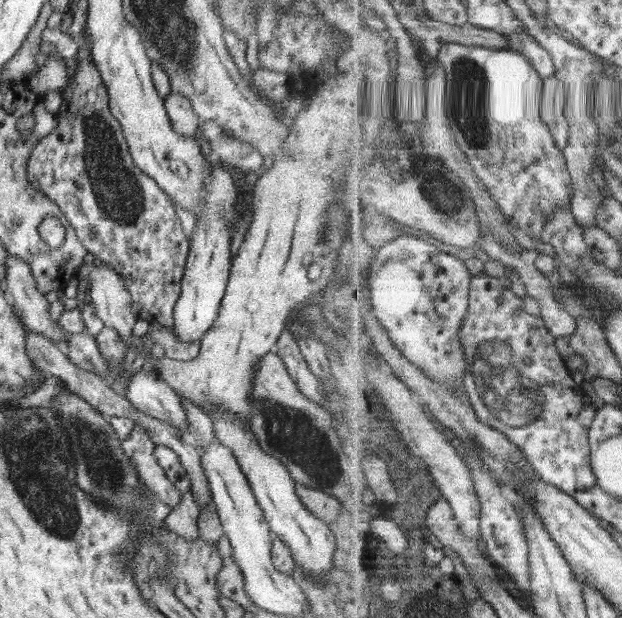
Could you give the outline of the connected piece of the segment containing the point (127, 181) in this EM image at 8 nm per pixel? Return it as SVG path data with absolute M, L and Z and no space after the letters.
M86 27L82 30L84 44L80 46L77 53L77 62L71 64L71 76L67 89L61 92L63 98L62 105L56 115L58 124L57 128L53 130L53 133L42 138L31 151L26 173L28 179L32 182L33 188L39 190L41 194L45 194L49 200L52 200L63 211L63 214L67 217L70 226L73 228L77 238L82 242L82 245L91 252L96 258L102 260L103 263L109 263L121 276L125 279L126 289L129 291L132 300L132 313L137 316L138 319L147 321L155 321L164 327L174 327L174 306L176 300L179 298L181 292L181 283L184 275L186 258L188 255L188 248L190 241L187 240L182 224L179 217L175 214L175 207L169 202L169 197L159 185L148 174L145 174L134 162L128 147L127 141L123 136L123 132L119 122L113 117L110 111L109 94L101 75L99 75L99 69L95 66L95 62L92 56L91 43L89 43L89 32Z

